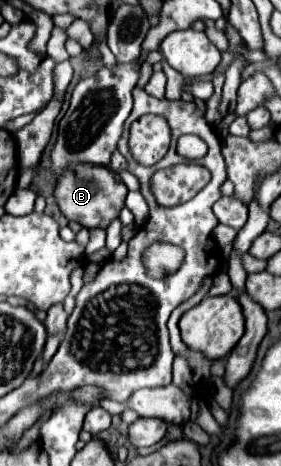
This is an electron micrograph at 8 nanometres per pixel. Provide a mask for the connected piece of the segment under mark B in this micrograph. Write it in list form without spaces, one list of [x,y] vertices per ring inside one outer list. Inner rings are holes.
[[[70,168],[66,176],[62,176],[62,184],[54,190],[54,198],[68,220],[82,224],[84,228],[108,228],[124,208],[128,188],[122,178],[110,168]]]

